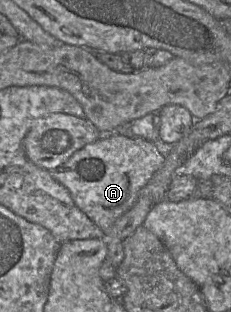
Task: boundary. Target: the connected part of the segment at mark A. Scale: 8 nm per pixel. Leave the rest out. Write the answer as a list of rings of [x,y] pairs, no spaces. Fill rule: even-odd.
[[[120,134],[102,135],[50,172],[69,191],[76,206],[102,229],[105,237],[105,232],[112,228],[117,219],[133,207],[139,192],[164,160],[165,156],[152,141]]]

